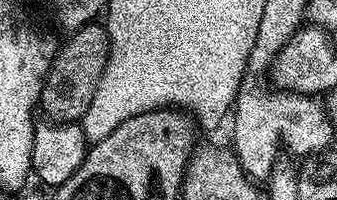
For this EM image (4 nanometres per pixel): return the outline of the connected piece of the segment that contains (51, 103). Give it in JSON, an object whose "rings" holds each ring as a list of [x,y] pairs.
{"rings":[[[92,23],[74,30],[67,42],[58,46],[53,60],[47,67],[47,78],[43,80],[41,109],[48,113],[52,122],[69,125],[82,122],[85,111],[89,111],[89,102],[97,83],[103,74],[109,51],[107,30],[102,24]]]}

